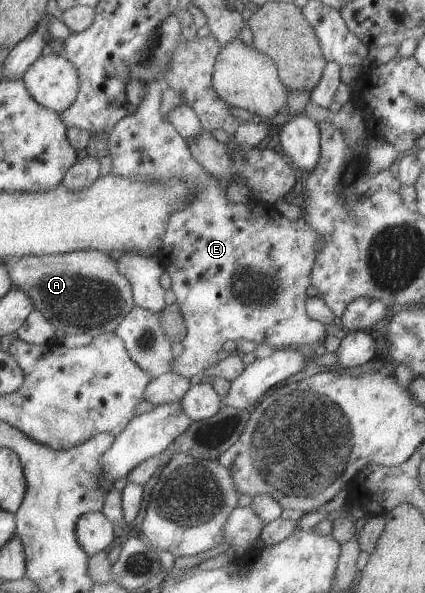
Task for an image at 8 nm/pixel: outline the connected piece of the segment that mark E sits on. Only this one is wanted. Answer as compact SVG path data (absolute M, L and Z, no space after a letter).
M163 76L144 81L144 84L146 93L139 110L120 121L109 136L112 173L123 178L143 178L155 182L173 177L197 186L193 202L169 218L167 235L163 238L163 248L158 255L172 278L171 289L188 328L182 353L173 360L173 372L193 380L201 379L203 370L215 368L221 362L217 354L223 350L223 344L229 341L236 343L246 339L257 345L265 343L275 350L306 349L309 345L321 344L328 336L327 326L310 318L306 306L307 288L312 286L315 262L323 248L321 236L307 224L305 216L291 222L276 205L254 199L246 203L227 200L227 186L195 160L188 140L177 131L176 126L169 120L163 120L161 100L163 91L167 89Z

